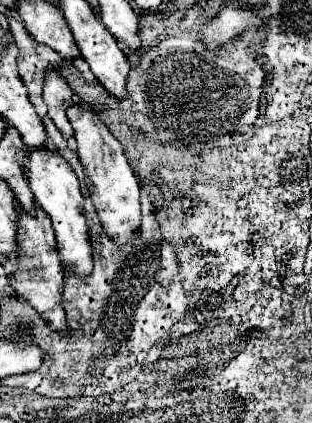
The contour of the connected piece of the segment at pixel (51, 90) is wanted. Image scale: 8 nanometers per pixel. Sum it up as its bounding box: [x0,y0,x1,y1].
[43,66,73,138]

